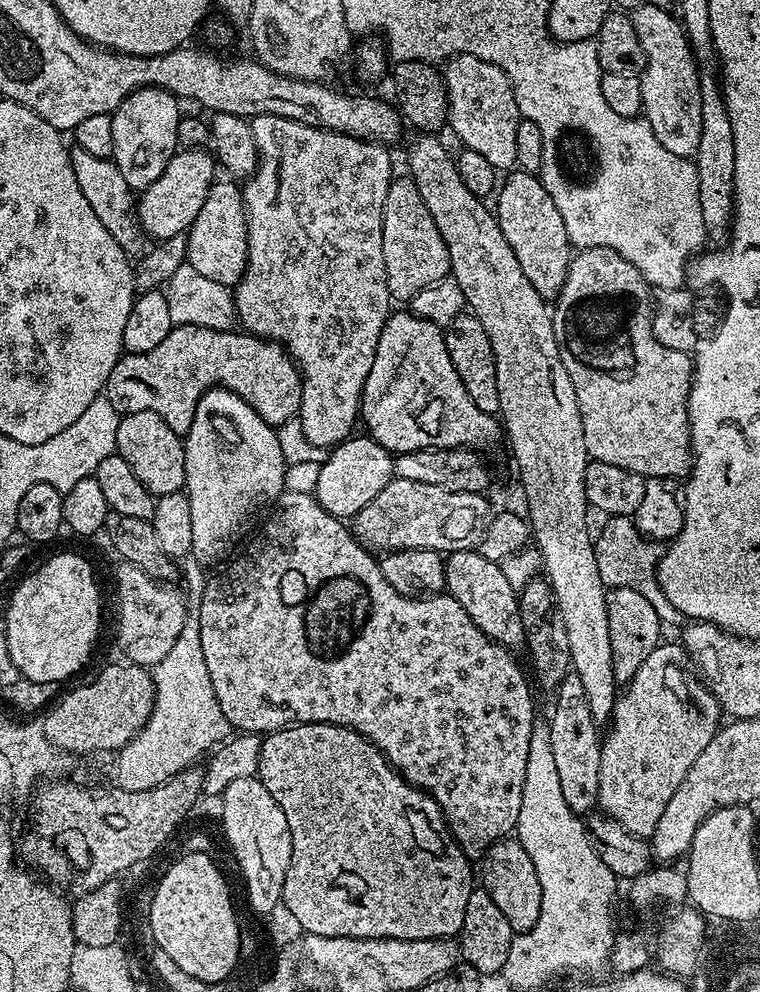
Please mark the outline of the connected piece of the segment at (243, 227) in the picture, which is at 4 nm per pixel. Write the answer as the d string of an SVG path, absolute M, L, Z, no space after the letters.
M236 182L220 183L213 183L206 202L202 202L202 210L198 210L198 218L194 218L187 230L186 263L213 282L235 286L244 276L244 268L248 265L248 213L244 210L241 185Z

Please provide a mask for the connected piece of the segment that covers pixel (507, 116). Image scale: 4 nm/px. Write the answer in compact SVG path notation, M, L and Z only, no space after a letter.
M474 54L451 57L443 69L448 91L447 123L465 147L476 149L497 170L511 169L517 163L520 107L510 78L498 66Z

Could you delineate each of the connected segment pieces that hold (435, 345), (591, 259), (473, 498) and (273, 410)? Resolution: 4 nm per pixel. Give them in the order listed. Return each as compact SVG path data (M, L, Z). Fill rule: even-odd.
M411 310L393 311L378 338L378 350L374 354L374 366L364 383L360 399L360 416L367 435L378 442L387 452L399 454L413 452L419 448L471 448L484 450L487 444L501 439L502 428L497 417L486 410L478 410L450 362L441 325L424 317L416 316Z
M581 248L575 253L568 267L568 277L564 283L558 300L564 303L564 313L559 313L556 339L560 342L560 353L562 362L566 366L566 374L570 374L570 382L574 382L574 394L578 398L578 410L582 414L582 430L584 431L584 441L589 457L598 462L606 462L610 466L618 466L622 470L630 470L634 474L643 476L654 476L657 478L669 478L668 476L683 477L692 467L692 446L690 443L690 433L688 430L688 392L692 388L692 369L694 360L689 353L670 350L670 346L662 346L658 338L654 336L652 329L652 317L654 308L648 305L648 292L650 285L644 279L644 275L636 269L634 262L630 262L618 252L610 248ZM596 300L606 307L612 308L608 316L600 316L596 308Z
M393 478L382 494L362 506L354 518L354 535L376 554L401 552L407 548L433 548L441 554L475 549L486 531L484 499L478 492L442 490L442 486L426 486L426 482Z
M178 324L172 327L170 334L154 346L154 350L130 352L121 355L120 361L110 370L110 378L106 382L103 395L121 414L150 410L174 430L182 438L188 435L190 422L194 418L194 410L202 398L202 394L210 388L228 388L238 398L242 398L268 424L279 426L288 420L297 419L302 402L302 382L300 370L295 360L288 355L283 344L274 340L264 340L260 336L251 335L243 330L223 332L210 330L206 326L186 326Z

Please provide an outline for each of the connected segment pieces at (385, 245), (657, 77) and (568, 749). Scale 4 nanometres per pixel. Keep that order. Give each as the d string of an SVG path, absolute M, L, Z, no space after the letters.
M396 178L388 185L382 222L382 258L386 262L388 294L393 301L411 301L420 291L449 275L446 242L411 178Z
M638 6L630 12L632 25L648 59L643 72L639 73L644 99L642 116L654 130L658 142L666 146L666 150L692 158L700 142L700 70L683 23L670 13L668 8L658 6Z
M574 674L568 675L556 689L554 696L555 699L557 698L556 709L553 710L552 716L550 715L548 725L550 726L550 747L554 749L554 763L558 766L558 778L562 782L562 794L566 798L566 806L570 806L570 810L574 810L577 814L588 814L600 803L598 786L600 785L602 736L601 733L596 733L598 721L594 718L594 714L590 714L590 702L586 702L586 689L582 687L582 678L578 678Z

